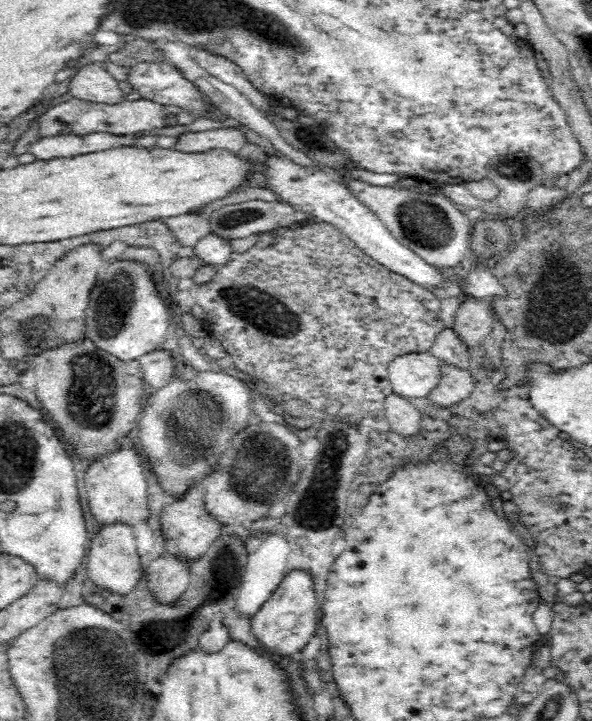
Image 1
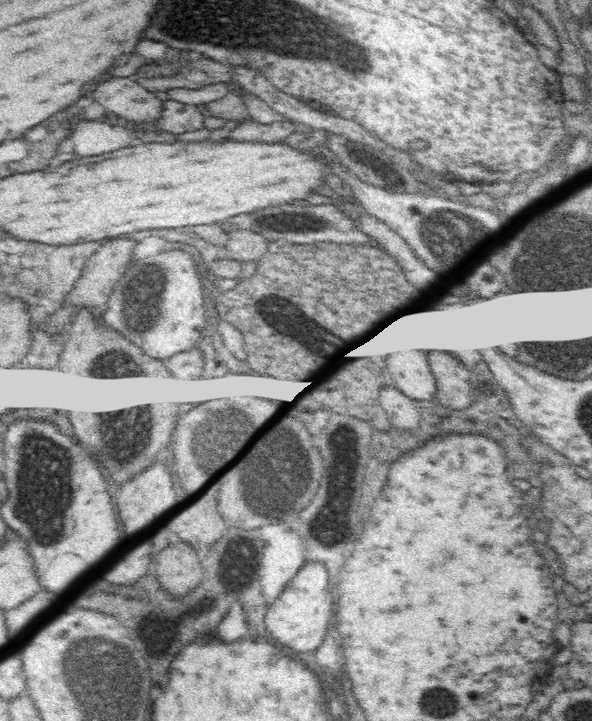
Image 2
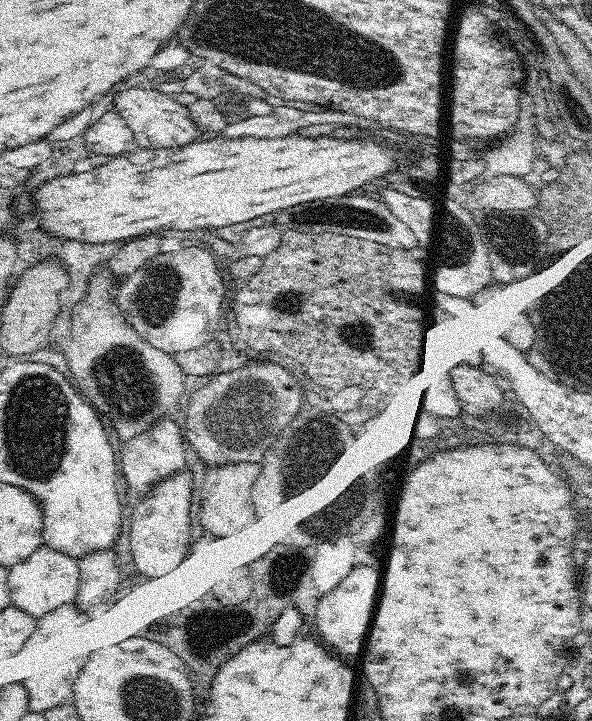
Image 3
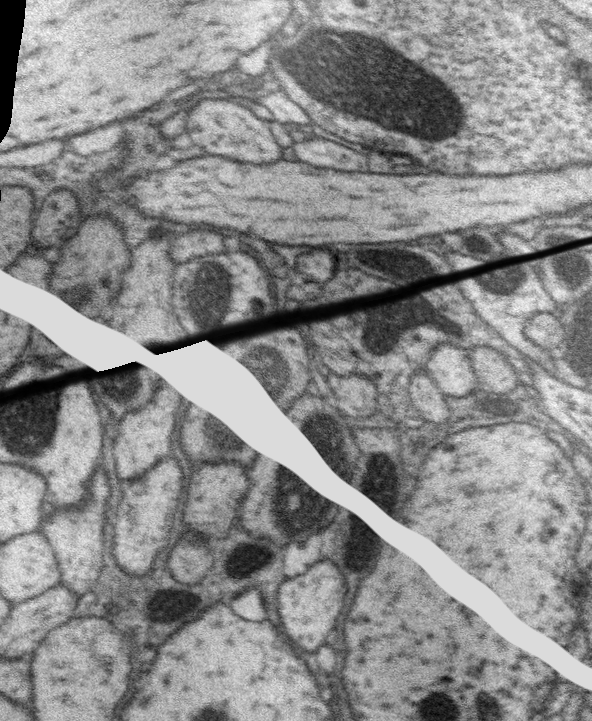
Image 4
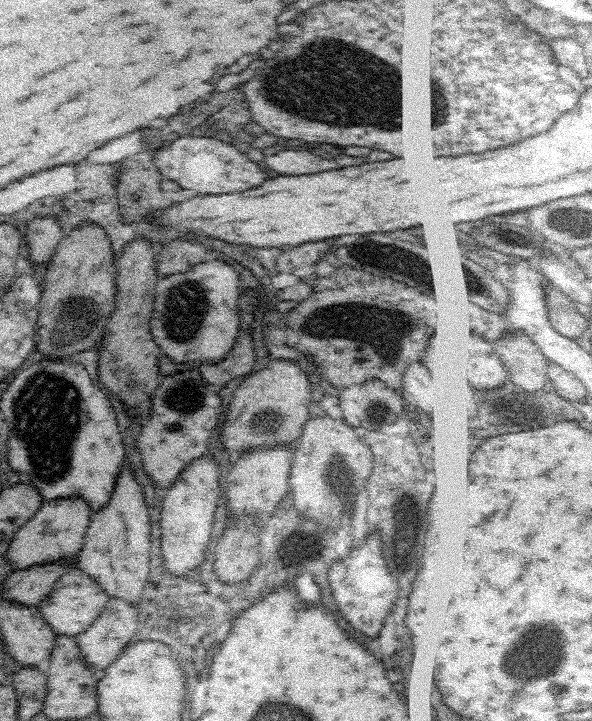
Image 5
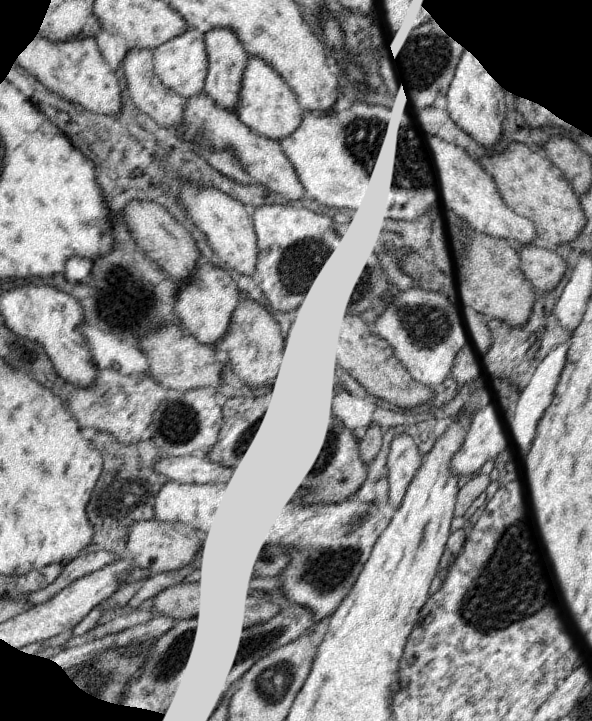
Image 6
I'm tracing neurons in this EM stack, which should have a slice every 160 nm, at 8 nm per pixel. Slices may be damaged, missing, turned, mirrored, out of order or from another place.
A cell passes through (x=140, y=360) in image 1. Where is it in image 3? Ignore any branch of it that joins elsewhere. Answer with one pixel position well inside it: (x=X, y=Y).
(x=205, y=360)

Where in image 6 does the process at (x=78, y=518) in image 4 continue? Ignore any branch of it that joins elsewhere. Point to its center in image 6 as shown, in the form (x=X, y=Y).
(x=216, y=127)

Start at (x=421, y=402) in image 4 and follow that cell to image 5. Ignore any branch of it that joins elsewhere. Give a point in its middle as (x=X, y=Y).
(x=421, y=389)

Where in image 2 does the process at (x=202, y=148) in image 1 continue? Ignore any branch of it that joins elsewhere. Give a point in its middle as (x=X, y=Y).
(x=256, y=131)

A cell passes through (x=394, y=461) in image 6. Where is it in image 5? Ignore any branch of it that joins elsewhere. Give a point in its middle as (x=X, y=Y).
(x=300, y=261)

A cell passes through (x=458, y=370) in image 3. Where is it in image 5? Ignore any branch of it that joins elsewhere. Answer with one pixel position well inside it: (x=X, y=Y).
(x=527, y=368)

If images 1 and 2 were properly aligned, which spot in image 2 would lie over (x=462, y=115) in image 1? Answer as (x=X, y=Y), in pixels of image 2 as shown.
(x=473, y=117)

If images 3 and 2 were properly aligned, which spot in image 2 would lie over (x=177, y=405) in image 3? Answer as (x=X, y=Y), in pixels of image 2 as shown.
(x=186, y=433)

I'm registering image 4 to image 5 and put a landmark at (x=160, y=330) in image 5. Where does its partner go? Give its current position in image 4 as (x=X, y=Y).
(x=204, y=318)

